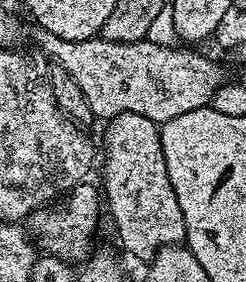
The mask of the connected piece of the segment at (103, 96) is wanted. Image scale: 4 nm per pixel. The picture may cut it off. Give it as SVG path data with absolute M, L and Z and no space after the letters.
M45 32L37 35L41 53L59 62L80 84L80 92L84 92L84 100L88 100L88 108L94 113L95 119L109 120L121 114L148 116L148 120L165 124L168 120L176 120L176 116L184 116L184 112L192 112L201 106L211 105L214 94L224 85L222 70L210 58L205 58L198 48L182 48L177 45L161 46L148 41L133 42L132 44L116 44L102 37L88 40L60 40Z

